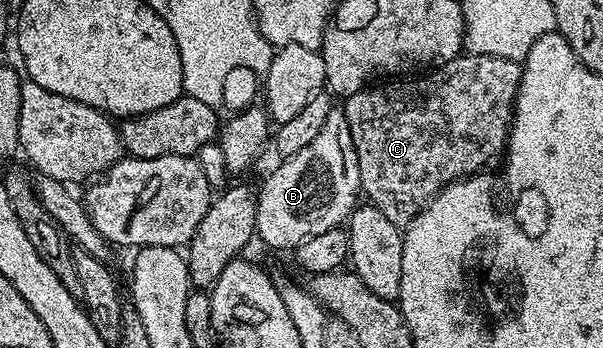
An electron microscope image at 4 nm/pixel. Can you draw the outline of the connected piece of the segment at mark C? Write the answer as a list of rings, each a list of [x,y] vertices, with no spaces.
[[[471,52],[461,53],[459,58],[450,60],[446,64],[435,67],[427,76],[420,76],[417,82],[404,82],[408,80],[388,80],[385,86],[372,84],[349,98],[343,99],[342,109],[346,120],[350,124],[350,136],[354,136],[354,152],[358,152],[358,172],[360,173],[360,189],[363,197],[371,205],[378,207],[395,226],[403,227],[412,221],[425,206],[431,202],[435,194],[440,193],[449,182],[455,182],[457,178],[471,176],[483,171],[492,161],[503,155],[508,144],[508,132],[514,117],[514,103],[516,93],[520,87],[521,63],[514,60],[506,60],[502,56],[482,56]]]

